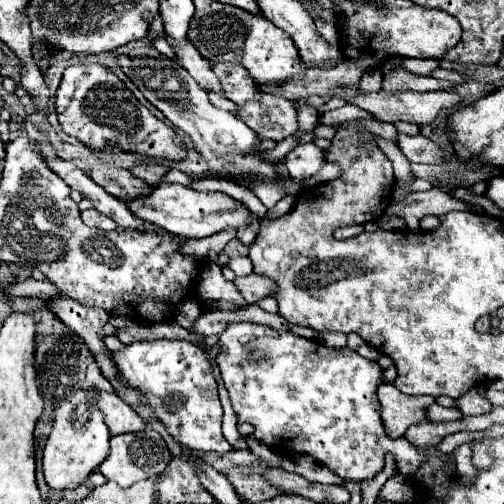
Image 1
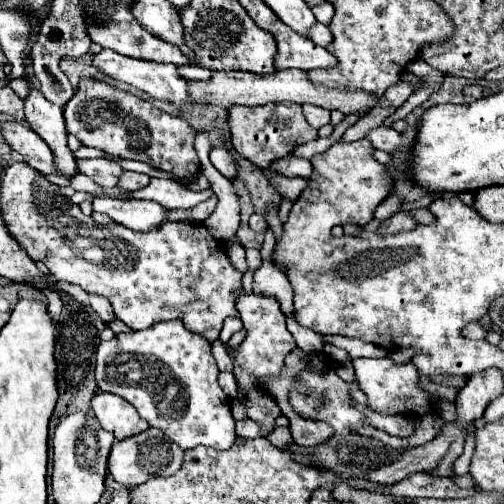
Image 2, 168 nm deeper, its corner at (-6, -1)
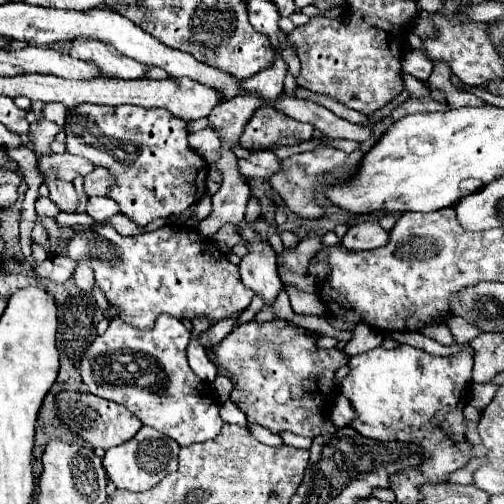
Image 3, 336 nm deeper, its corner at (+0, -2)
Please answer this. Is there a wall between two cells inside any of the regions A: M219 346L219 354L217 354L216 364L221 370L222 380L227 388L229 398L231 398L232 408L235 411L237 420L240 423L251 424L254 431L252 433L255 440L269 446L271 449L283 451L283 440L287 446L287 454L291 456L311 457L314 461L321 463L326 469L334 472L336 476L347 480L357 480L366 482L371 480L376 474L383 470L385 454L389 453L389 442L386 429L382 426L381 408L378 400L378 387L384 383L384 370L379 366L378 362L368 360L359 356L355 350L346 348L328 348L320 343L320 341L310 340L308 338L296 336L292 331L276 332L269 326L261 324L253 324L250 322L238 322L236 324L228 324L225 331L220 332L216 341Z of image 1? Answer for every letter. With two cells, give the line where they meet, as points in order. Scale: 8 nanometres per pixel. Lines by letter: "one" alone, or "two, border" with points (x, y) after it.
A: one

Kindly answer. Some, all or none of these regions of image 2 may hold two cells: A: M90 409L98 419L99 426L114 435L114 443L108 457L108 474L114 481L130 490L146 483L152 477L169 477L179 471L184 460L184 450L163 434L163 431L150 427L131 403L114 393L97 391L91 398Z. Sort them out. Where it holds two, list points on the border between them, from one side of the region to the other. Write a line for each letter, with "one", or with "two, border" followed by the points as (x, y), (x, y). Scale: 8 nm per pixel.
A: two, border (150, 428), (146, 428), (127, 438), (114, 440)

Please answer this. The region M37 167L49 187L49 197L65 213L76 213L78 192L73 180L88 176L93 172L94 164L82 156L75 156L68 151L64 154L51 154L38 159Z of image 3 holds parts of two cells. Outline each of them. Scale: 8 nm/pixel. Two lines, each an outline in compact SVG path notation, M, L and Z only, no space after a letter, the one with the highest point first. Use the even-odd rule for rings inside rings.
M68 151L64 154L51 154L38 159L37 167L44 179L60 179L73 182L77 177L88 176L93 172L94 164L82 156L75 156Z
M44 179L44 183L49 187L49 197L53 203L65 213L76 213L78 206L78 192L75 191L73 182L52 179Z

